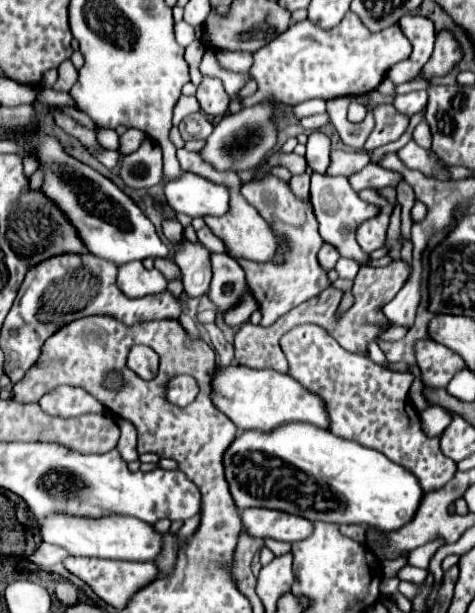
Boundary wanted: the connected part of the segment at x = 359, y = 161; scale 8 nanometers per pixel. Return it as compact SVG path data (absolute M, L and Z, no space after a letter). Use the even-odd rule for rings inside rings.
M332 151L330 153L330 169L328 175L352 175L364 169L370 163L370 155L366 151Z

